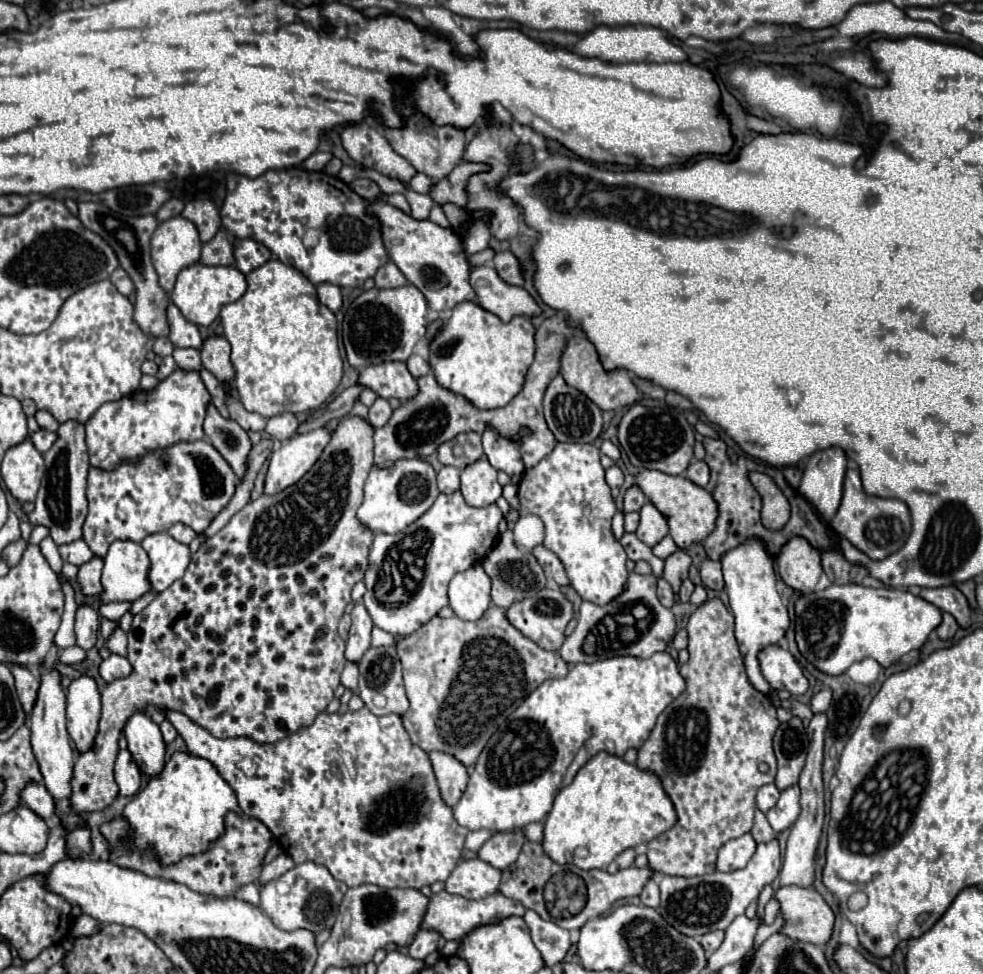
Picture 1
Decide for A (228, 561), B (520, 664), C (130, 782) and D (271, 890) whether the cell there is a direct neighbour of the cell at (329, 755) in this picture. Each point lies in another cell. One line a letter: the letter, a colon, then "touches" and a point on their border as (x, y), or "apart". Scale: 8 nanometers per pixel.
A: touches (238, 736)
B: touches (410, 738)
C: apart
D: touches (328, 870)

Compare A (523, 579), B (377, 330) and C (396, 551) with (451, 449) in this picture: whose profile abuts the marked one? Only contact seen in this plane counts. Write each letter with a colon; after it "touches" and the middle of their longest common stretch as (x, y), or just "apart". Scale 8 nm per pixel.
A: apart
B: apart
C: apart

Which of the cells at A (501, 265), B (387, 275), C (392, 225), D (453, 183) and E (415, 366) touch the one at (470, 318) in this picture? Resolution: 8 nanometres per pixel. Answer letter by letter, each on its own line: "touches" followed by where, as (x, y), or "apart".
A: apart
B: apart
C: touches (463, 301)
D: apart
E: touches (428, 364)

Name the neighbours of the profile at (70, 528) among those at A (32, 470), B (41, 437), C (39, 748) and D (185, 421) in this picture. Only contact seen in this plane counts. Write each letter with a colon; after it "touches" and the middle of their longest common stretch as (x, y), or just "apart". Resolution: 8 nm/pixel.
A: touches (41, 477)
B: touches (53, 443)
C: apart
D: touches (86, 445)

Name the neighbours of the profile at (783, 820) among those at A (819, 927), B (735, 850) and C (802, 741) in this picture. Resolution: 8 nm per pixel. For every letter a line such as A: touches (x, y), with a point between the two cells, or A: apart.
A: apart
B: apart
C: touches (788, 787)

